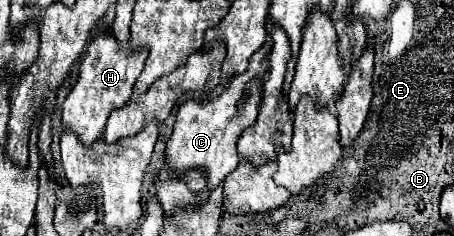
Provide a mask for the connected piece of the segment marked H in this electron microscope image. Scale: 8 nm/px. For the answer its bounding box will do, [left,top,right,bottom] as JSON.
[62,31,144,147]

